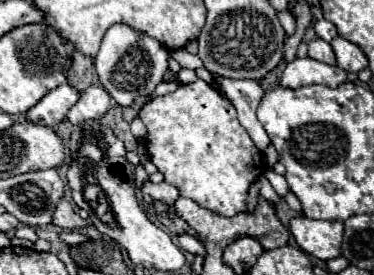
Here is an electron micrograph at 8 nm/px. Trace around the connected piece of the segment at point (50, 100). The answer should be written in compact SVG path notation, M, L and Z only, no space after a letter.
M62 84L50 90L34 108L30 108L28 118L34 124L56 128L66 118L66 112L78 102L78 98L80 98L80 92L74 86Z

